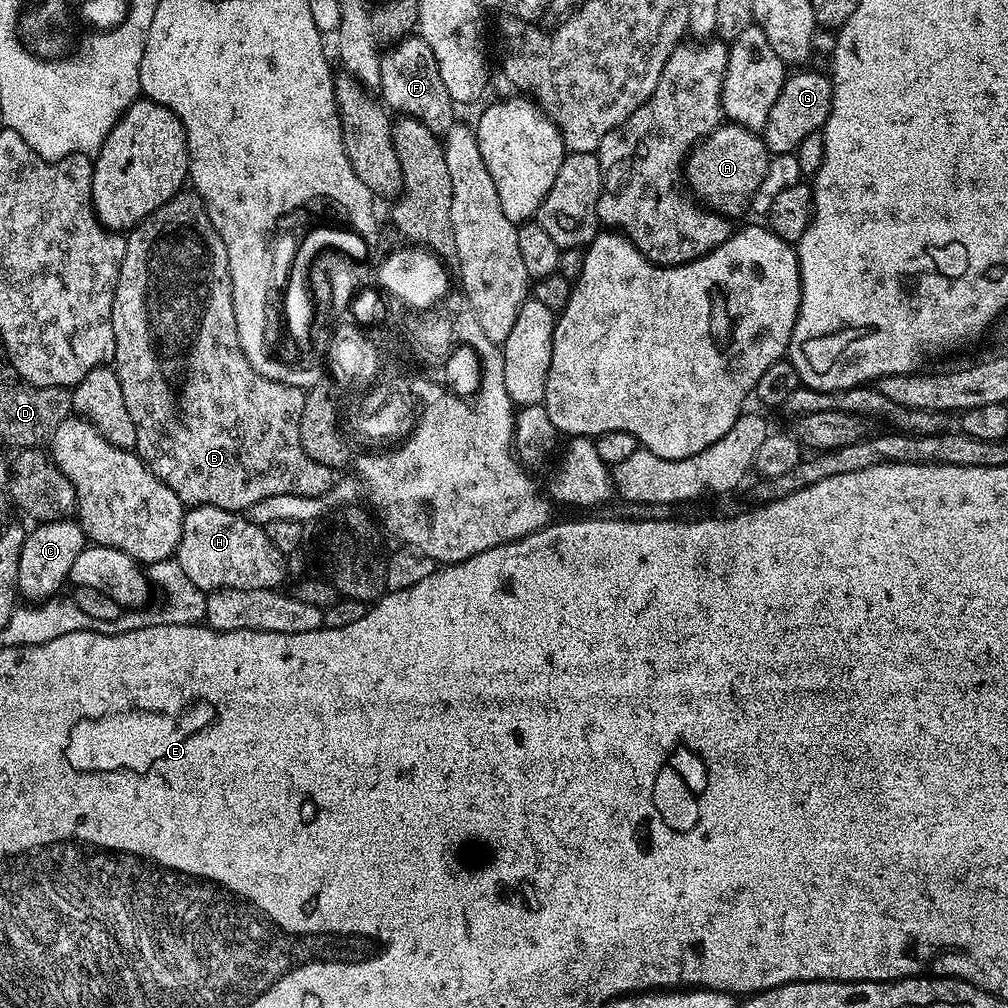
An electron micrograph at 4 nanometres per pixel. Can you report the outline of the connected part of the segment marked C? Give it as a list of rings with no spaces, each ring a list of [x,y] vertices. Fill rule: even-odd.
[[[75,519],[45,520],[37,523],[33,532],[29,531],[24,537],[22,554],[18,558],[19,595],[25,596],[25,601],[39,602],[51,600],[57,595],[60,587],[68,584],[70,566],[74,566],[78,554],[86,546],[86,537]]]

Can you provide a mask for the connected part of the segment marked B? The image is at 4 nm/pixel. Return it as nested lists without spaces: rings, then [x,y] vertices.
[[[194,190],[177,192],[174,198],[158,206],[158,210],[154,210],[127,233],[126,254],[122,258],[122,266],[114,290],[112,325],[116,343],[114,367],[118,374],[118,382],[122,382],[122,398],[126,398],[126,410],[130,410],[130,418],[134,418],[136,431],[134,451],[163,484],[170,486],[170,490],[178,494],[178,498],[184,505],[218,506],[222,510],[243,513],[250,506],[254,506],[254,502],[262,502],[262,498],[270,498],[270,494],[321,496],[332,489],[333,469],[322,466],[322,462],[314,462],[314,458],[310,458],[310,454],[302,450],[300,423],[302,414],[306,410],[305,389],[286,386],[282,382],[258,374],[258,370],[250,366],[250,362],[246,360],[246,354],[242,352],[242,346],[238,342],[238,325],[234,322],[232,279],[226,258],[226,246],[218,230],[214,230],[214,222],[210,222],[208,207]]]

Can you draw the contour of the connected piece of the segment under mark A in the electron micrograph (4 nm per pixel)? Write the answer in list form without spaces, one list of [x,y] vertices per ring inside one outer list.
[[[724,122],[688,153],[682,176],[695,199],[721,216],[737,218],[751,209],[754,194],[758,194],[762,178],[766,178],[769,159],[770,153],[761,133]]]

